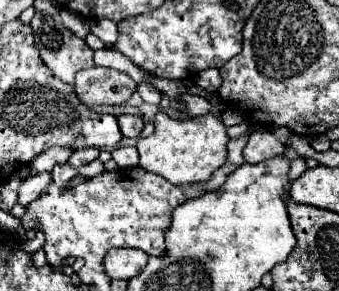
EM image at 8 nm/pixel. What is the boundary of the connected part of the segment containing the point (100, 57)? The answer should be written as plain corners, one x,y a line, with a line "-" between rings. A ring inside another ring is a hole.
103,48
103,50
95,50
95,64
97,66
109,66
113,70
123,70
127,72
127,76
131,76
137,84
149,82
149,78
145,76
145,72
141,68
137,68
129,58
125,58
121,52
111,50
111,48

